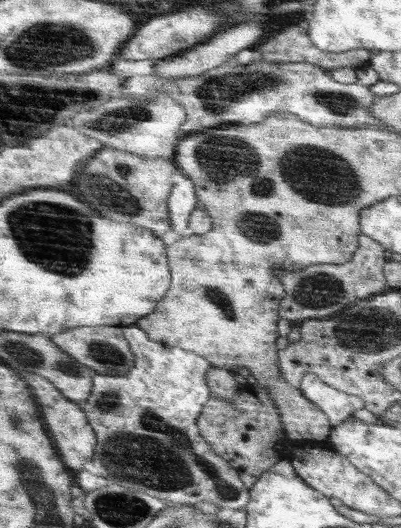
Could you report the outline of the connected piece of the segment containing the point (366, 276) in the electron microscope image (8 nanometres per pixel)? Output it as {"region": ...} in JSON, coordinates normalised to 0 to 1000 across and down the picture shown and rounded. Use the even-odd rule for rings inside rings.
{"region":[[[900,445],[893,451],[895,470],[885,473],[875,494],[860,500],[796,500],[766,504],[746,519],[691,515],[696,532],[711,545],[711,563],[696,570],[696,600],[718,608],[763,608],[828,600],[860,580],[883,578],[890,570],[920,566],[930,557],[960,553],[955,500],[960,500],[960,468],[930,451]]]}

